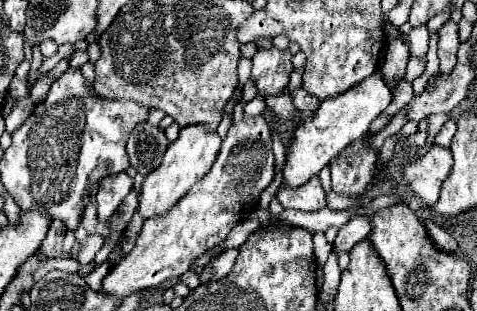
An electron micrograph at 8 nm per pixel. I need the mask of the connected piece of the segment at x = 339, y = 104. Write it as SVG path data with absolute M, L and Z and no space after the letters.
M379 72L367 76L363 82L355 84L351 90L339 94L339 98L327 98L319 104L319 110L315 116L307 122L303 122L293 136L293 144L287 148L285 154L285 166L283 166L283 184L301 186L301 182L307 182L311 176L317 176L321 168L325 168L349 142L361 138L367 130L373 118L377 118L391 102L391 92L383 84L383 78Z

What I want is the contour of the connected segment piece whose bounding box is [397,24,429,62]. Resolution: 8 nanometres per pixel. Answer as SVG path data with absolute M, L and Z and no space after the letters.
M427 24L407 32L407 34L399 34L397 38L405 38L407 40L407 46L409 46L409 52L411 56L419 58L425 62L425 54L427 54L427 44L429 44L429 32L427 32Z

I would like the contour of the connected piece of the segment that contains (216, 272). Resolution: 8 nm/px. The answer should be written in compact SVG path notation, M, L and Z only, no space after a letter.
M229 248L229 250L225 250L221 256L213 258L211 262L207 262L207 264L203 266L201 274L199 274L201 284L207 284L207 282L211 282L211 280L221 280L221 278L225 278L225 276L229 274L229 270L233 268L237 254L239 254L237 248Z

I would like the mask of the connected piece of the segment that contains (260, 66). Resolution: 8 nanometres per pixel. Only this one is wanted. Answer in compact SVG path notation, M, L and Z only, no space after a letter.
M273 46L271 50L259 50L251 60L251 80L255 82L257 94L261 98L279 96L287 88L289 74L293 72L289 50L277 50Z

